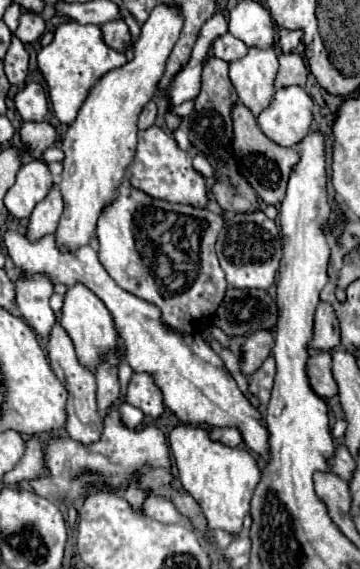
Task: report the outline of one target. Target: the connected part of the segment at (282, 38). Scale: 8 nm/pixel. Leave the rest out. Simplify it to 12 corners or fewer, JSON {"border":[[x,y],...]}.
{"border":[[281,30],[277,46],[293,52],[303,40],[303,30]]}

